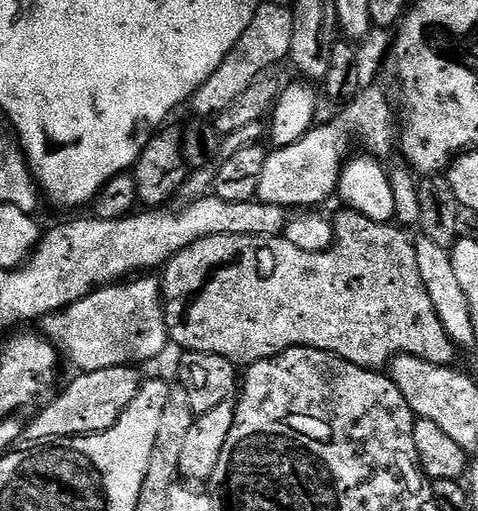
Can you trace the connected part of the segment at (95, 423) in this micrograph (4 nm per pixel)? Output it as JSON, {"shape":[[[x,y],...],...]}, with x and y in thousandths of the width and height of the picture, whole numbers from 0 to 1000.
{"shape":[[[270,714],[161,732],[161,742],[128,773],[111,771],[82,798],[86,804],[67,822],[56,822],[48,865],[59,865],[52,867],[59,871],[92,871],[103,863],[123,863],[153,851],[203,851],[230,840],[230,832],[238,832],[247,816],[264,808],[264,793],[272,793],[272,785],[280,785],[280,777],[289,773],[297,734],[285,726],[291,724]]]}

